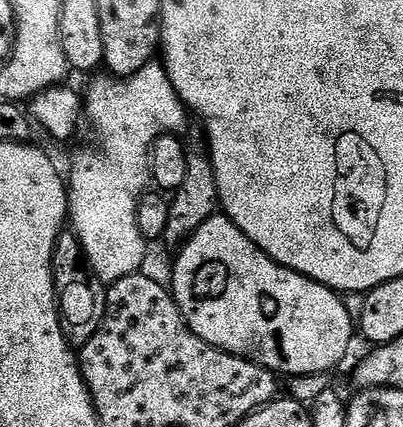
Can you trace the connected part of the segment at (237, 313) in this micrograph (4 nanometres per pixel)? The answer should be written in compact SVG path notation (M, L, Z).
M226 215L209 217L188 240L183 241L178 252L169 288L188 326L205 342L287 378L330 373L331 368L337 367L346 358L357 324L343 305L343 296L266 256Z

